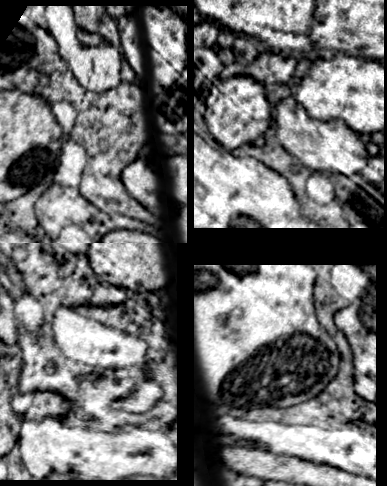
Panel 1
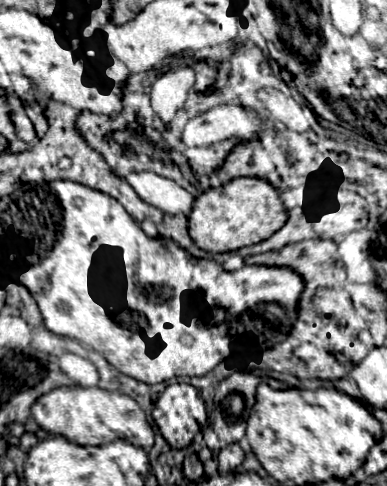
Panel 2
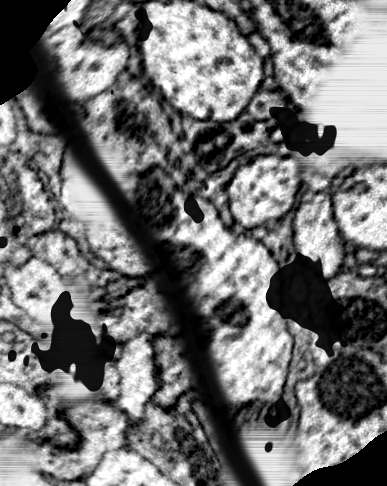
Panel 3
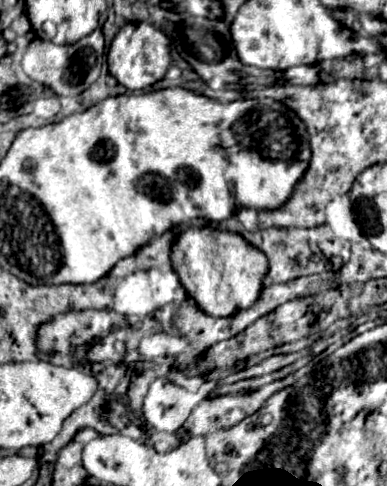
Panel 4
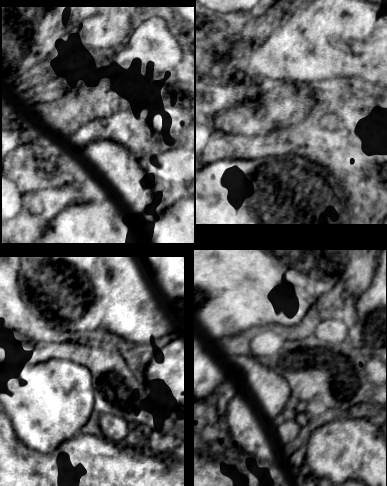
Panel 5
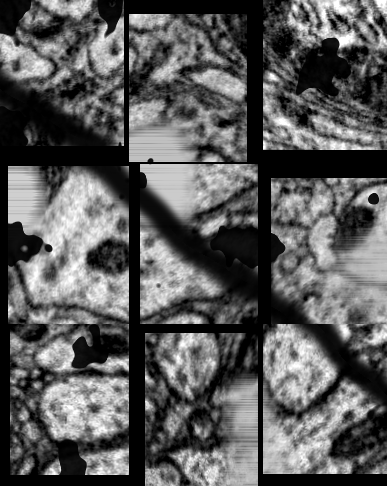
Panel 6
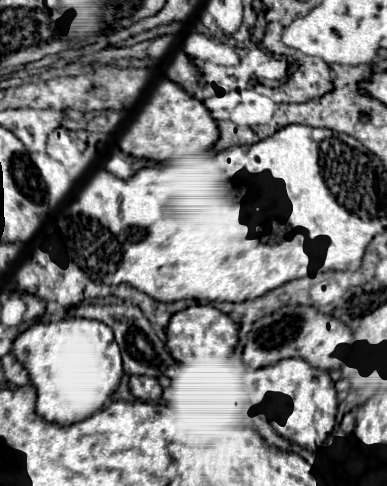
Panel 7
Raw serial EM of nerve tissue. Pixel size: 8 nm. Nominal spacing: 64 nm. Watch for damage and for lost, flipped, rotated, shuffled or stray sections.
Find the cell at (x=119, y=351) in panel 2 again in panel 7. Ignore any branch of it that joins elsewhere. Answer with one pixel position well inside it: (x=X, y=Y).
(x=304, y=201)

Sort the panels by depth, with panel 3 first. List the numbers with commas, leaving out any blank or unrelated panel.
3, 1, 2, 6, 7, 4, 5

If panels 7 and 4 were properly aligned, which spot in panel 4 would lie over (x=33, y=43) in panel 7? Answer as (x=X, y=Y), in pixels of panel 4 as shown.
(x=365, y=343)

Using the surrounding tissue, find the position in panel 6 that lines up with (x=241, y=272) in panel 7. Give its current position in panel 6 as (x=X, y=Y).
(x=144, y=289)

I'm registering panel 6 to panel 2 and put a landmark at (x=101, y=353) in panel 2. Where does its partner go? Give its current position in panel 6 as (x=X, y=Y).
(x=82, y=308)

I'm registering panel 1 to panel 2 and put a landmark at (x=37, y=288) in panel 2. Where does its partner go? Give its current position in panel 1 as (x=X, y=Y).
(x=306, y=311)

